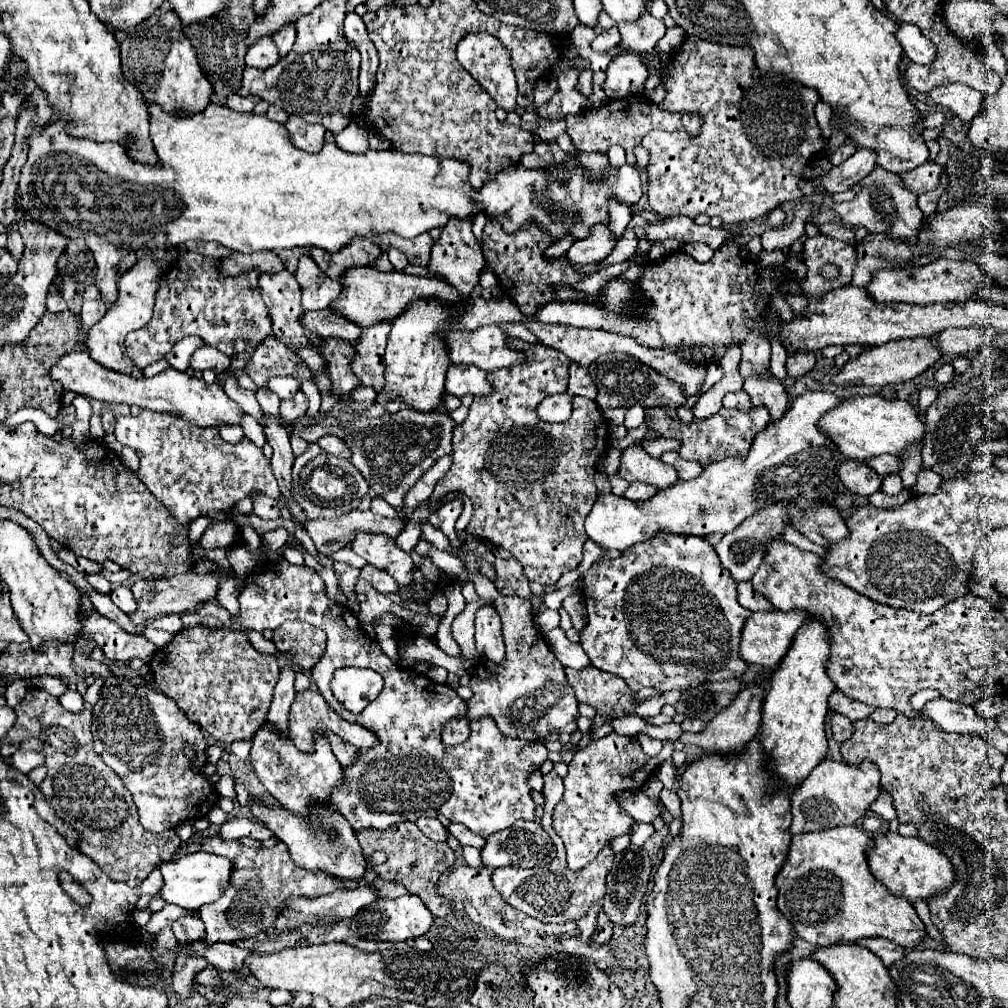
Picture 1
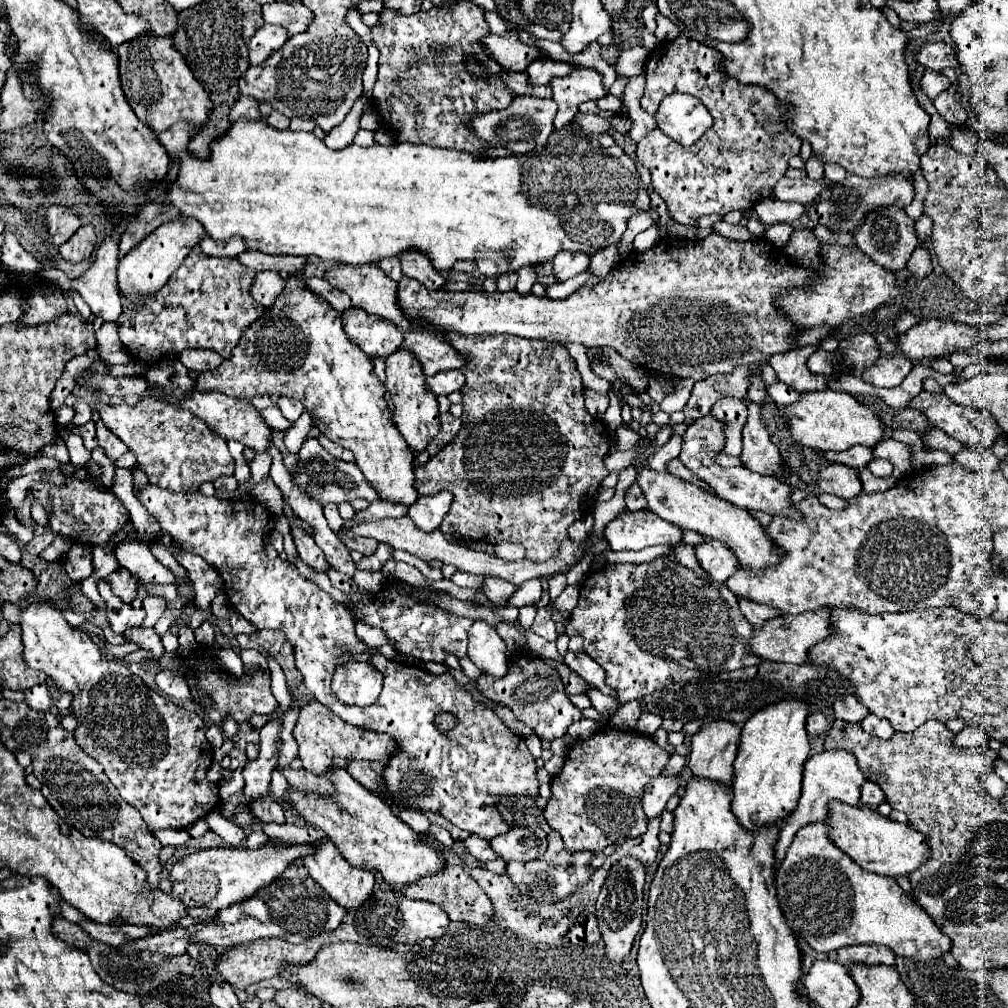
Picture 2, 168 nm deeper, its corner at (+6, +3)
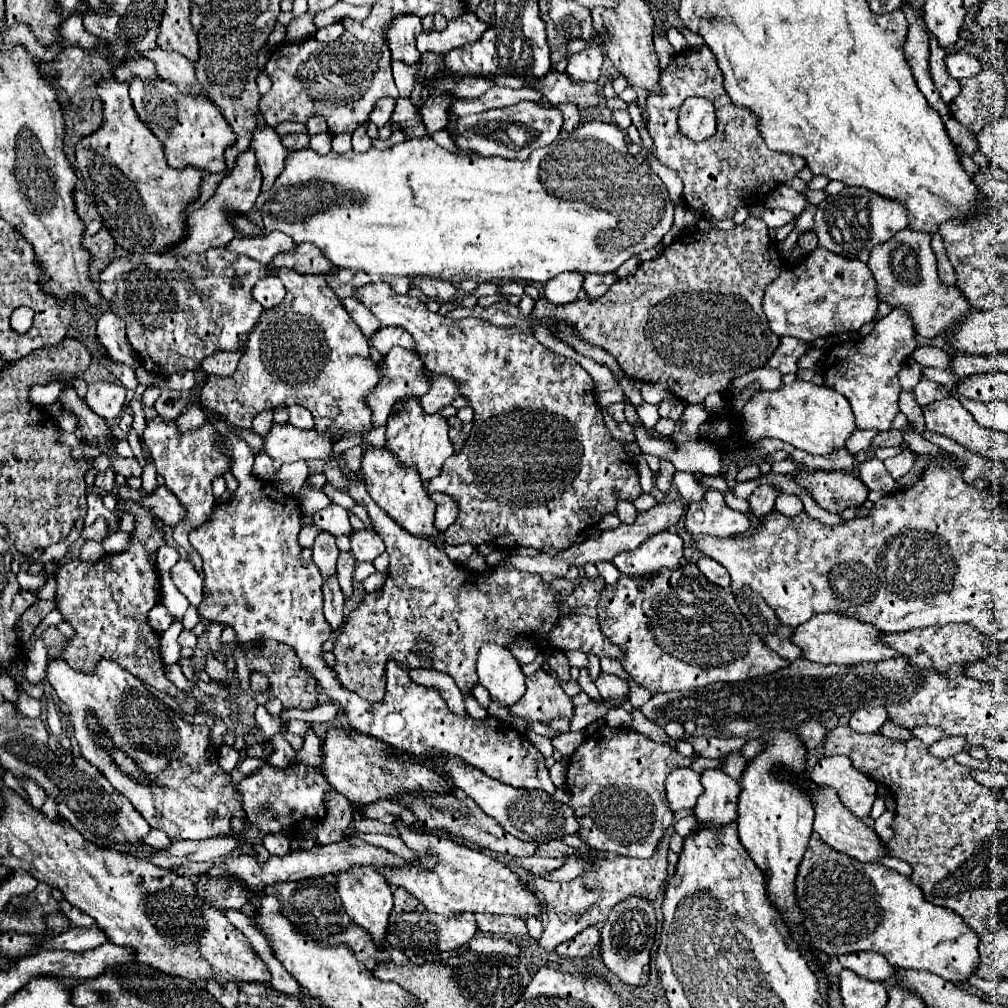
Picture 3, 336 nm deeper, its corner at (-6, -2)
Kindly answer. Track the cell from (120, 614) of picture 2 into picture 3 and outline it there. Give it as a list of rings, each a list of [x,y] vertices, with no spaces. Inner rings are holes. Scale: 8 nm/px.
[[[158,603],[152,611],[150,611],[150,625],[154,627],[154,631],[166,631],[170,625],[174,623],[174,617],[166,611],[166,607],[162,603]]]

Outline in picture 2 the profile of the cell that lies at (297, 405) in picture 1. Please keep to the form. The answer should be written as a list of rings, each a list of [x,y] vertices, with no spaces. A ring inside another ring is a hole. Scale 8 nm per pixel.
[[[282,396],[282,398],[278,400],[278,408],[282,410],[282,414],[284,414],[290,422],[296,422],[296,420],[300,418],[300,414],[304,412],[304,406],[302,406],[298,400],[288,398],[288,396]]]

